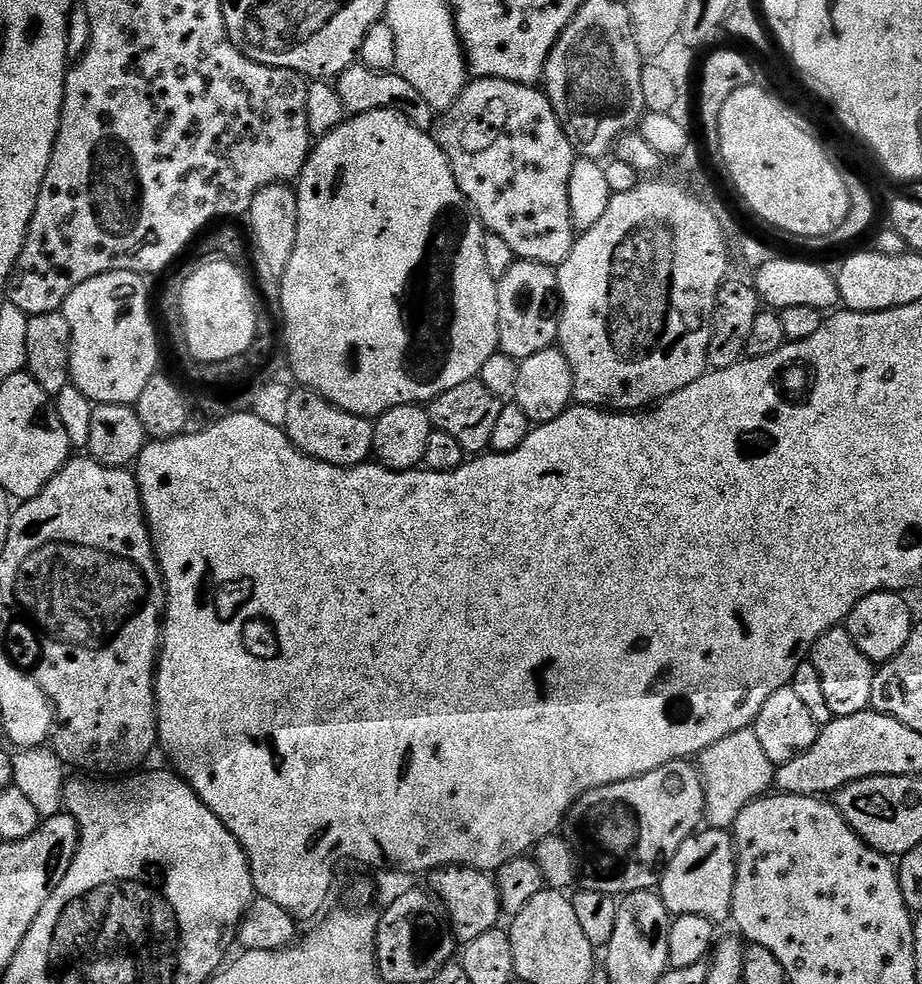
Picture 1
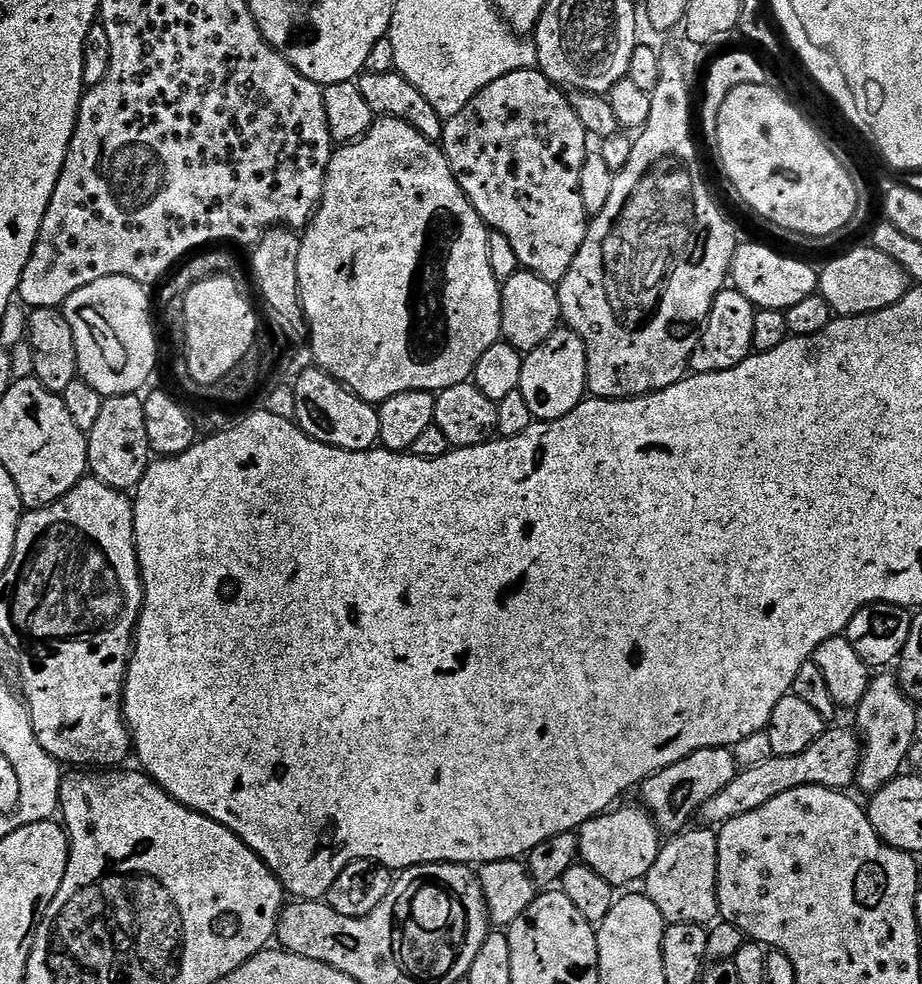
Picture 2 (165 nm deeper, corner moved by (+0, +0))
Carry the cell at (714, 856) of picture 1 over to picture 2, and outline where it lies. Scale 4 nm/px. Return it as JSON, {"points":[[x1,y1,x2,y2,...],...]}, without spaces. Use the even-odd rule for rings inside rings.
{"points":[[697,827,697,832,685,830,673,835,663,845,646,877,646,894,658,906,668,924,711,925,719,917,716,897,716,871,718,870,717,833,711,827]]}

